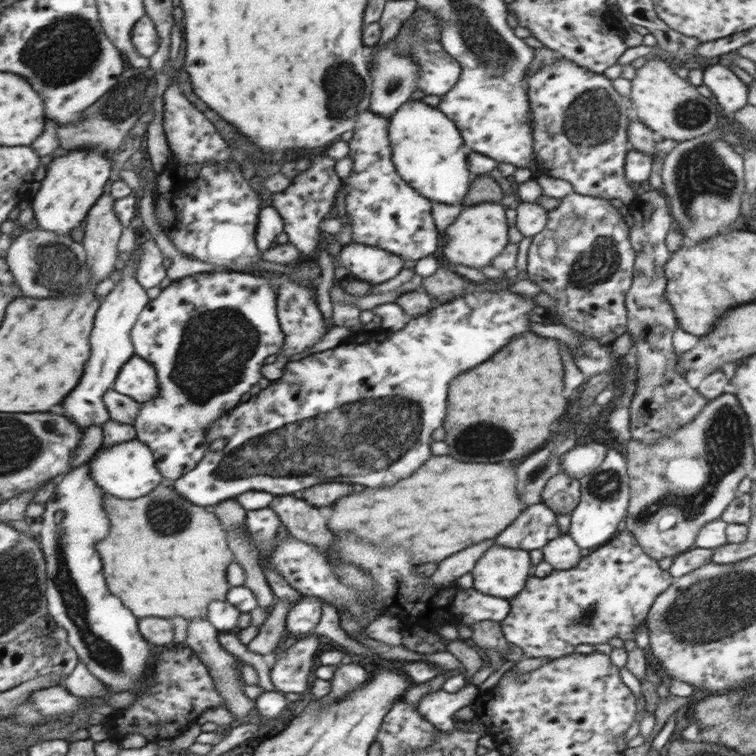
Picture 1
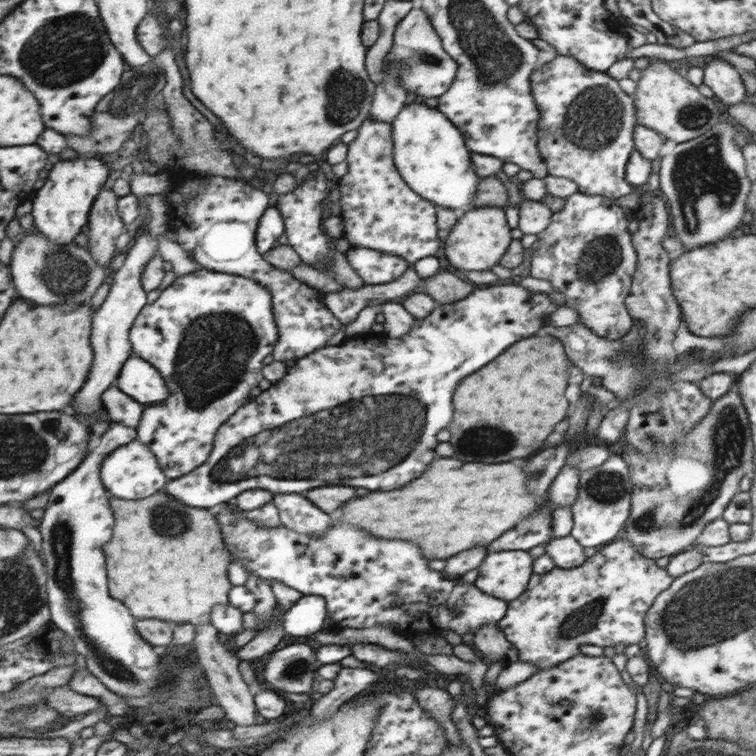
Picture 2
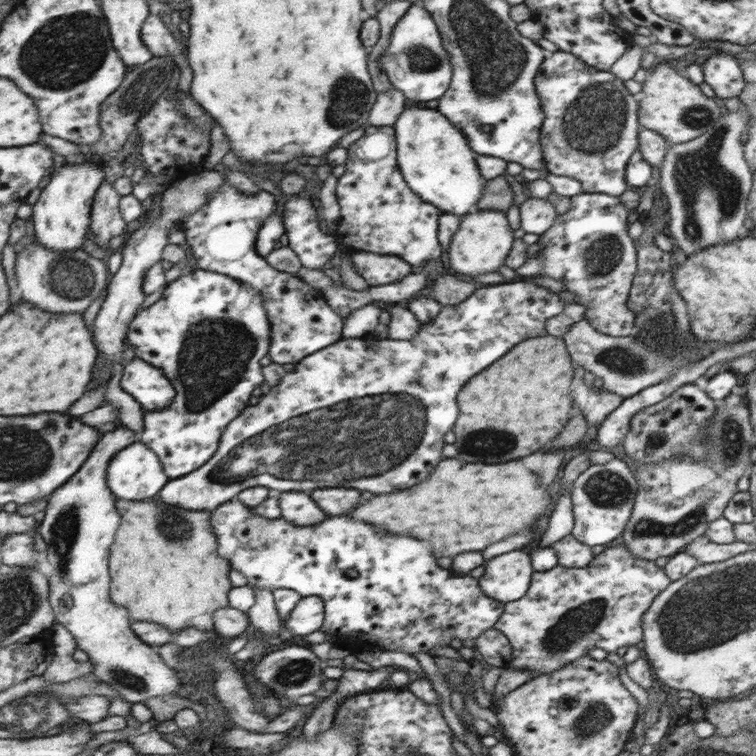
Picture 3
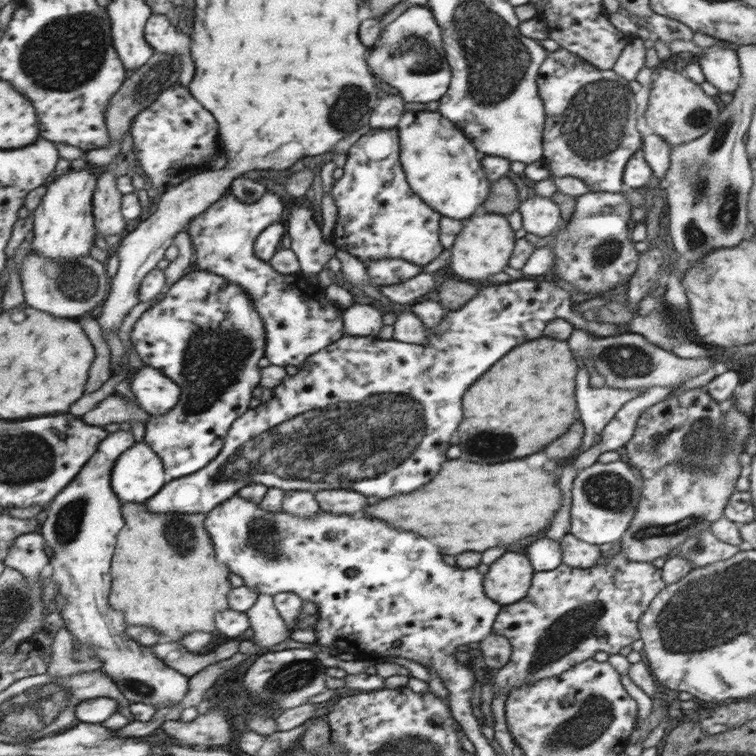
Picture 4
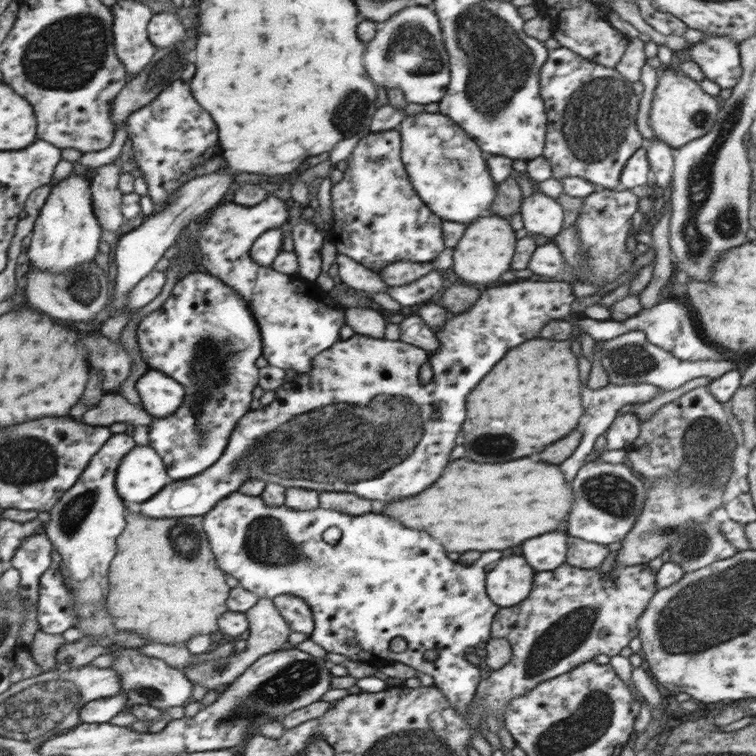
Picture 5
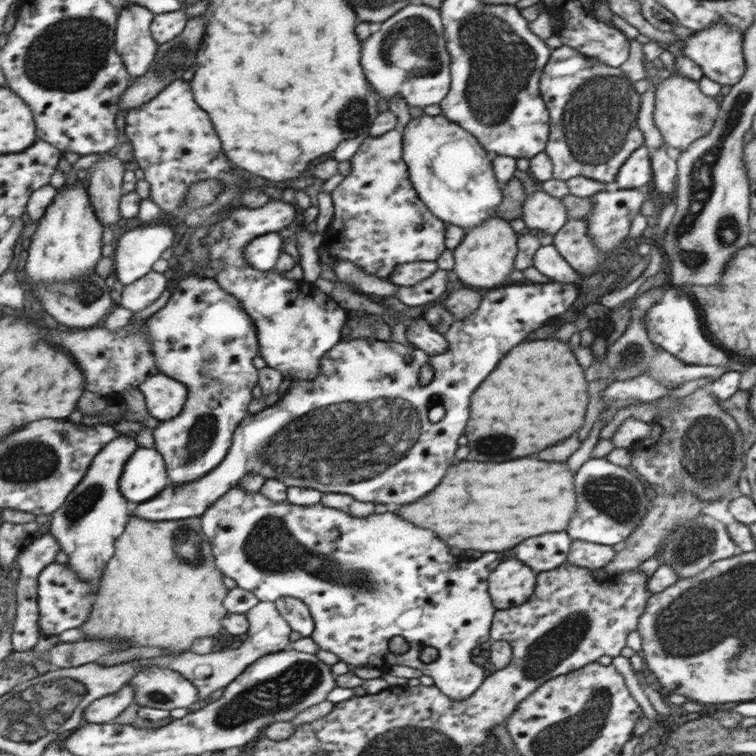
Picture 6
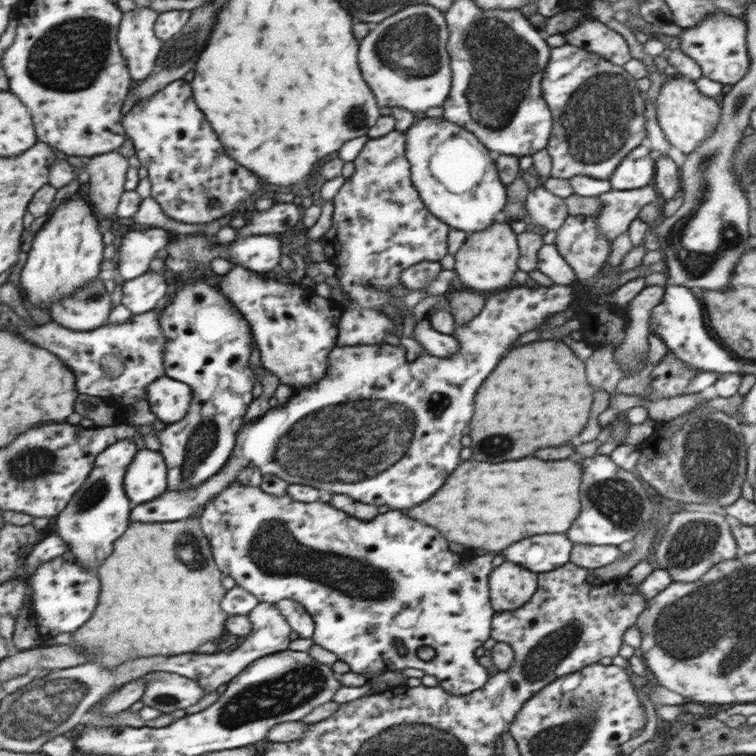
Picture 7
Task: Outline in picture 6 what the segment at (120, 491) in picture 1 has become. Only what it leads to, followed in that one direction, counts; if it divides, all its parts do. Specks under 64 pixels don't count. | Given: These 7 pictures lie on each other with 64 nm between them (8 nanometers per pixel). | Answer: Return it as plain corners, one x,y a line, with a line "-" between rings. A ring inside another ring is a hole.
140,447
125,464
120,482
127,500
138,504
151,501
171,484
164,455
156,448

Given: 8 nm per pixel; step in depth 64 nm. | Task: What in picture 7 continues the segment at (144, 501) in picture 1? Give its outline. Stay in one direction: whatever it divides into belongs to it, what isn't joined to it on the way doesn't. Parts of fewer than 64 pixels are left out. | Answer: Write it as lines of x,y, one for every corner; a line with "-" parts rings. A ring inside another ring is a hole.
187,518
180,521
169,521
161,523
141,524
141,522
132,522
121,536
121,542
115,544
113,553
105,562
98,568
99,576
101,577
101,596
99,596
99,606
92,617
92,620
81,626
81,629
76,630
72,635
71,643
75,646
81,646
91,658
93,662
100,663
109,670
119,670
123,666
123,670
129,666
131,660
139,660
139,658
149,658
149,656
177,656
185,654
185,652
193,652
197,650
203,642
209,642
213,638
217,638
223,632
224,623
228,619
228,615
220,606
225,594
225,588
221,586
221,572
217,570
215,559
212,557
211,547
208,543
208,538
204,535
204,531
200,529
200,524
197,518

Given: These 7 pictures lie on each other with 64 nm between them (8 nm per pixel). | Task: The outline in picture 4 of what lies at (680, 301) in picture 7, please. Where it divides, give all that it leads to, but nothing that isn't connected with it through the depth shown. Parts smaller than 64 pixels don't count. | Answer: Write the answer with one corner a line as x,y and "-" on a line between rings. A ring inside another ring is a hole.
519,278
506,283
481,286
455,310
447,310
437,326
427,329
428,342
421,346
365,336
343,336
320,353
309,357
305,366
293,376
286,375
282,384
272,388
272,397
257,408
247,410
232,422
225,434
224,446
205,468
181,479
169,480
155,497
145,503
154,514
209,513
227,501
245,485
261,484
281,490
353,490
363,496
389,498
407,494
427,484
444,464
449,440
461,422
463,392
505,352
527,340
542,336
545,323
553,318
565,318
572,328
585,330
590,336
608,338
624,333
641,334
647,343
667,350
679,358
711,358
712,350
683,330
673,309
662,303
660,310
646,316
633,316
625,325
585,320
571,311
569,291
551,281
536,282

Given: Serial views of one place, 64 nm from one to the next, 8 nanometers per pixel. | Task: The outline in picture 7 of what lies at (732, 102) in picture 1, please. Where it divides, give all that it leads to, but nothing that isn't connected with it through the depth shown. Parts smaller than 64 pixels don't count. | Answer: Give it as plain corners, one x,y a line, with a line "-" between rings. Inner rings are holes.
707,13
697,25
684,28
678,35
678,48
699,65
700,72
720,85
734,85
743,78
749,66
749,55
745,49
745,21
725,13

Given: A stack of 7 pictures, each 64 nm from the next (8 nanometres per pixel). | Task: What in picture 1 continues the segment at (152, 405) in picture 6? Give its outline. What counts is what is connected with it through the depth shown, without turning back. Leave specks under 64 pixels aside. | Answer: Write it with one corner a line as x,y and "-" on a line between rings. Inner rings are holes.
135,355
121,370
113,389
143,404
160,396
159,382
156,368
147,359

